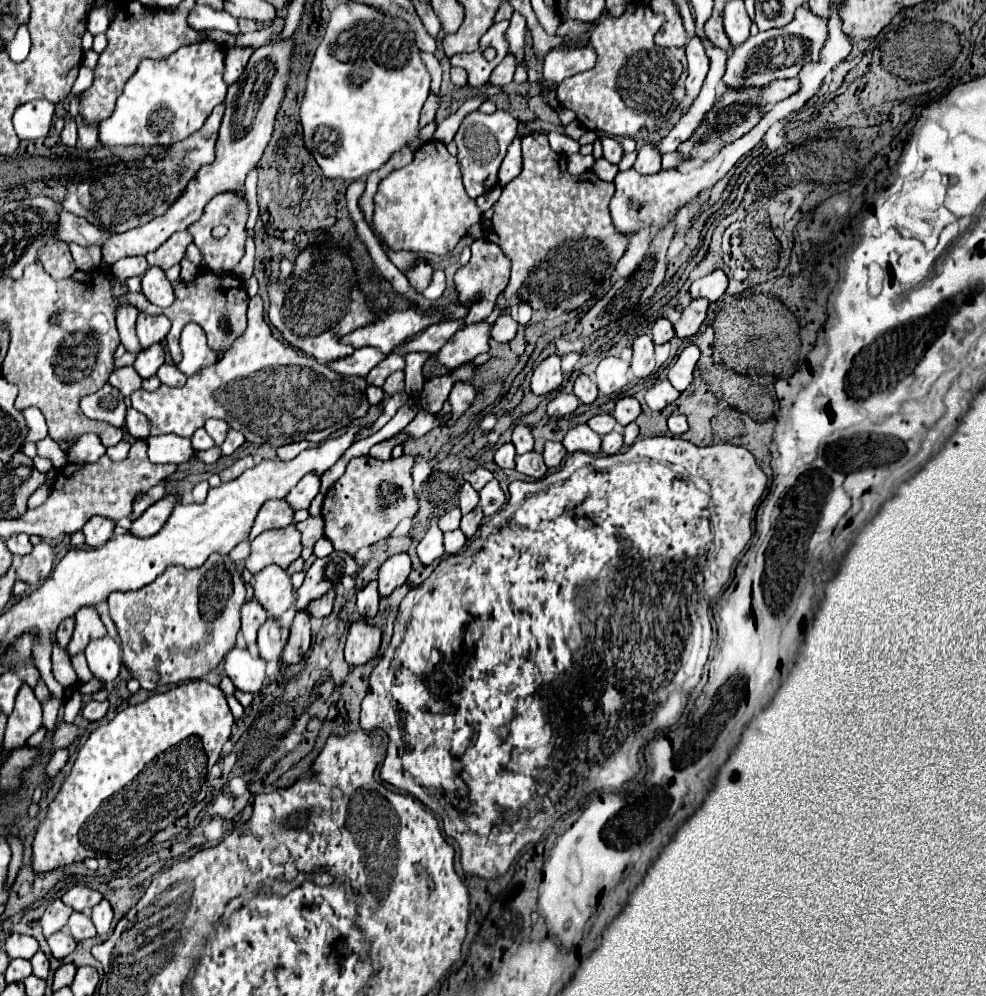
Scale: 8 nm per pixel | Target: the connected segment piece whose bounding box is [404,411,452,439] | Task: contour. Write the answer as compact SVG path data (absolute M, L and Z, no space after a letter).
M420 411L420 413L414 417L414 421L412 421L404 431L410 433L410 439L418 439L418 437L422 437L424 433L428 433L430 429L444 425L450 417L452 417L452 413L446 413L446 415L442 415L442 417L436 417L436 415L430 415L430 413L426 413L426 411Z

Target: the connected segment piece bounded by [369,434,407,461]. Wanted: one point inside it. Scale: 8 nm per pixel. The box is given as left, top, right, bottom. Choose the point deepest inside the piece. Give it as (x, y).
(382, 450)

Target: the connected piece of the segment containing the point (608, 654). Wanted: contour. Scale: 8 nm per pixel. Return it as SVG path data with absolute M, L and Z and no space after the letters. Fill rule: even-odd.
M662 435L640 439L622 455L592 457L586 453L572 453L562 465L562 469L542 477L540 481L510 483L510 499L502 507L504 510L482 521L484 525L480 527L476 537L470 539L470 545L448 557L452 559L452 563L448 563L444 571L438 571L436 567L424 583L420 583L416 589L410 589L410 593L400 603L392 643L388 645L386 653L382 655L382 661L374 667L370 675L370 689L362 701L360 725L364 731L380 729L388 735L388 749L380 765L380 779L396 789L410 793L432 813L438 813L442 817L444 833L460 845L460 865L464 873L482 879L502 877L510 869L520 849L530 841L538 841L546 827L550 827L558 817L568 813L582 795L588 795L598 789L616 789L630 781L638 773L640 749L646 747L646 743L658 729L670 727L680 719L686 707L688 693L700 681L712 639L708 611L704 611L704 597L708 601L708 595L704 595L704 587L708 587L708 579L712 579L712 575L728 575L734 561L750 541L752 511L766 489L766 481L768 479L764 471L756 465L752 453L732 443L696 447L680 437ZM582 471L586 471L586 477L592 477L592 489L588 489L590 485L586 483L590 479L582 479ZM610 685L622 695L622 707L616 713L606 713L602 709L602 695ZM416 775L426 779L428 789L416 783Z

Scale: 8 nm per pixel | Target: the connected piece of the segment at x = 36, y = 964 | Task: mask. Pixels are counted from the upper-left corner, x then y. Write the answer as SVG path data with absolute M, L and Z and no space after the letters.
M38 951L38 953L30 959L30 963L32 963L32 969L34 969L34 975L36 975L36 977L40 977L40 979L46 979L46 977L48 977L50 963L48 963L48 957L46 957L42 951Z

